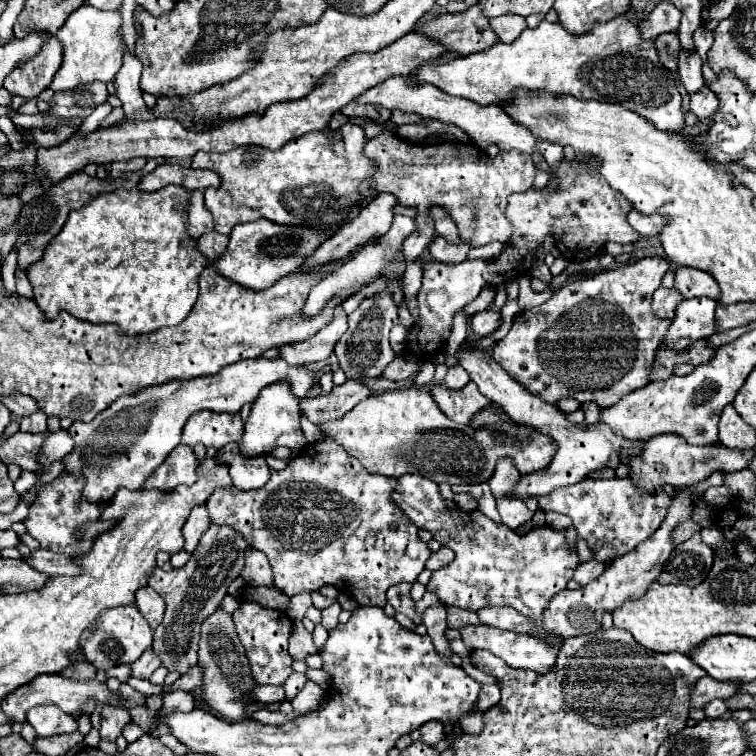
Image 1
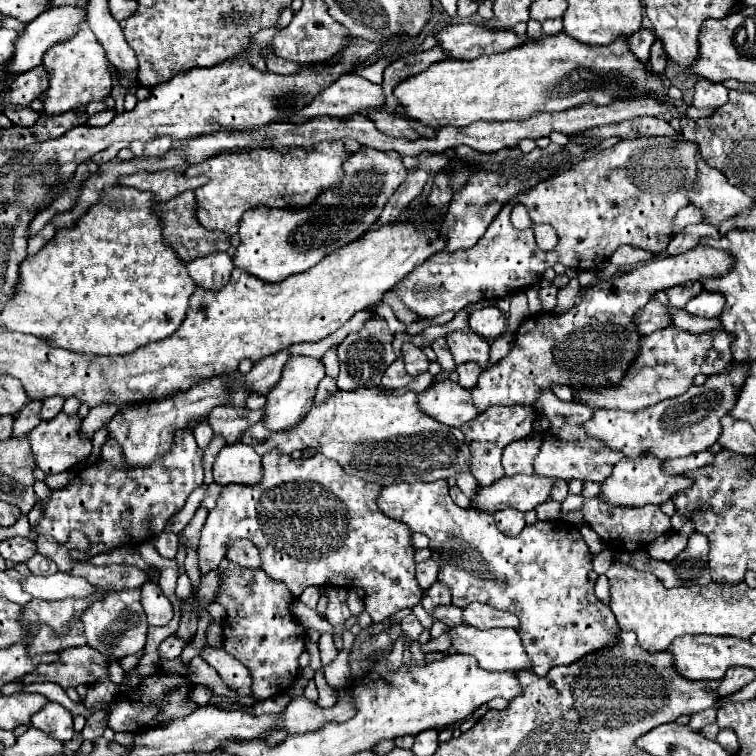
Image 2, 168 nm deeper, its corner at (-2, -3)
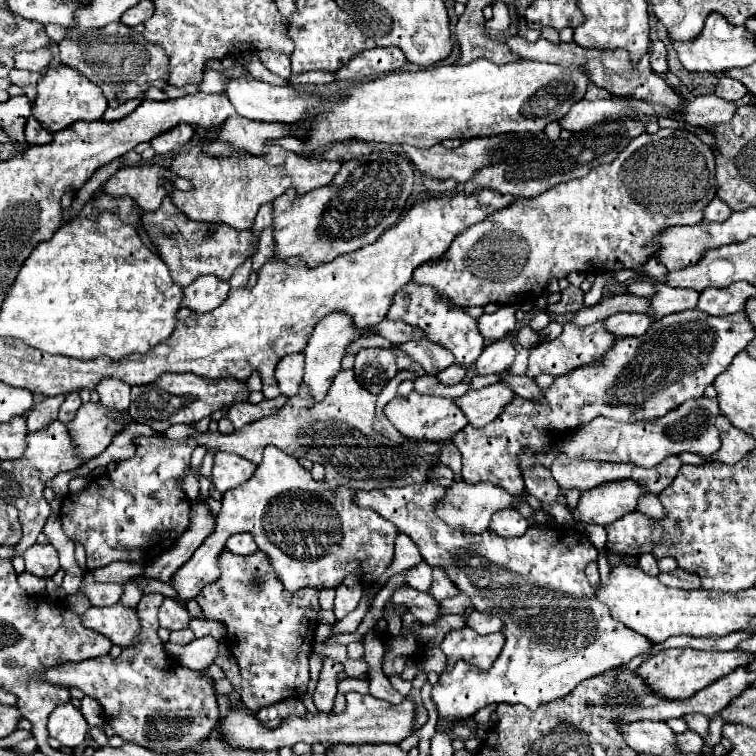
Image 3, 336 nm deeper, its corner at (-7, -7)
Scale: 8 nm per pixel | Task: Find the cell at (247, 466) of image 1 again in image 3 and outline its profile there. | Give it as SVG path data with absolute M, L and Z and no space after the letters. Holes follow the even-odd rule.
M217 452L213 464L213 484L221 494L225 494L227 490L233 490L243 482L247 482L253 476L255 468L257 468L255 464L243 460L241 456Z

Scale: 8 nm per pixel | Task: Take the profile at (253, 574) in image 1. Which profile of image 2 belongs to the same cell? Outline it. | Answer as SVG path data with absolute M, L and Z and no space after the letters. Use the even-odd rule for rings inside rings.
M238 540L238 544L230 544L230 552L226 554L226 558L236 562L242 568L260 568L262 566L258 548L254 544L250 544L248 540Z

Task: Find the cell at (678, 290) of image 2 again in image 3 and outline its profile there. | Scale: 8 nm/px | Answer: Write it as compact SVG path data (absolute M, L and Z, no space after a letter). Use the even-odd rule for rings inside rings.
M655 284L655 294L649 300L651 300L651 314L659 320L661 316L695 308L699 300L699 292L673 288L667 284Z

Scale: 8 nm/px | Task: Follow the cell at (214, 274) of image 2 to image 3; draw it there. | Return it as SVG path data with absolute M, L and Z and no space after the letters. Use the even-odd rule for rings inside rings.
M199 276L191 286L183 290L183 308L189 308L197 314L209 312L225 302L229 292L229 282L215 280L215 276Z

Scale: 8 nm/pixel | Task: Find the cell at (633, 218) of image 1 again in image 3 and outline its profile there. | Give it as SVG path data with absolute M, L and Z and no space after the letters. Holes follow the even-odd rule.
M715 198L707 208L705 208L705 218L707 222L723 222L733 214L733 210L719 198Z

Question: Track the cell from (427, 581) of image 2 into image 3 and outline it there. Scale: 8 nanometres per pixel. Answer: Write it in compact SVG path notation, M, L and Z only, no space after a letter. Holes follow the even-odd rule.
M419 562L415 568L411 568L407 574L405 574L405 584L415 588L415 590L421 590L421 592L429 592L429 586L431 586L431 566L427 566L425 562Z

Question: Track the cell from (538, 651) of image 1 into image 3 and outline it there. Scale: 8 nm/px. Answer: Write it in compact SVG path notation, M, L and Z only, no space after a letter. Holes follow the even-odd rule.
M465 626L463 630L449 632L445 640L439 644L439 648L447 656L445 672L449 672L459 660L465 660L467 664L473 664L481 670L487 670L497 660L503 648L503 634L495 632L481 636Z

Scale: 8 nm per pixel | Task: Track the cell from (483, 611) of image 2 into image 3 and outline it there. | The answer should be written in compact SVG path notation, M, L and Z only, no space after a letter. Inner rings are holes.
M473 610L467 618L467 626L471 630L475 630L477 634L491 634L491 632L499 632L501 630L501 620L499 616L493 616L493 614L487 614L487 612L477 612Z

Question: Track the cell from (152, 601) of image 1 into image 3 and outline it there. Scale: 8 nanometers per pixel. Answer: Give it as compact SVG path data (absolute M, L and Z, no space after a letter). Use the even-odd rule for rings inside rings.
M165 598L161 608L159 608L159 624L163 628L169 628L169 630L181 630L181 628L187 628L189 626L189 614L187 614L187 608L185 604L173 600L173 598Z

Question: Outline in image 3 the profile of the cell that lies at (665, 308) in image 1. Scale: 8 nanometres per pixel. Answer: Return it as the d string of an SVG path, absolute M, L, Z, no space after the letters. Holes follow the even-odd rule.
M619 312L605 318L603 324L605 324L605 330L617 338L643 336L643 332L651 324L651 318L647 314L637 314L637 312Z

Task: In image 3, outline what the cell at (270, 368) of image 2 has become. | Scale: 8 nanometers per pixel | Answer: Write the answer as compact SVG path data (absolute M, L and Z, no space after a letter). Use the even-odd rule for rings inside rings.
M165 374L159 380L143 386L131 388L131 406L129 414L135 422L147 424L157 432L165 432L173 424L193 424L207 418L211 412L231 406L239 400L247 400L249 390L245 382L239 380L207 380L191 374Z

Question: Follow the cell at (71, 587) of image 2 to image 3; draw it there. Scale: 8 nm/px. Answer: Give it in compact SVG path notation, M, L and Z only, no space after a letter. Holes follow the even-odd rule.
M89 584L81 586L79 592L87 594L93 606L113 606L123 594L123 584Z

